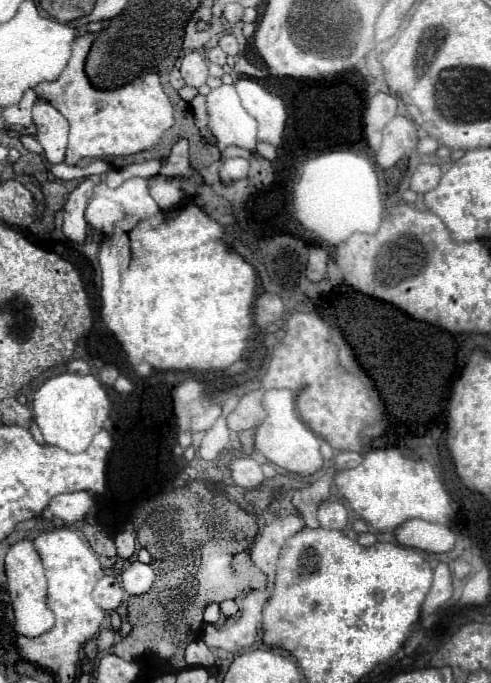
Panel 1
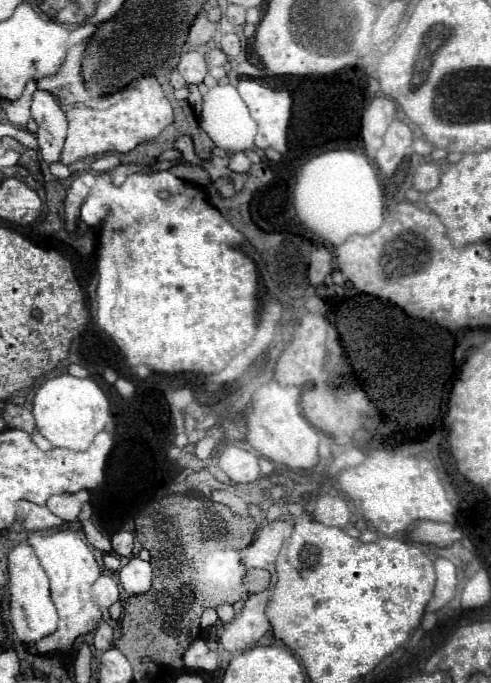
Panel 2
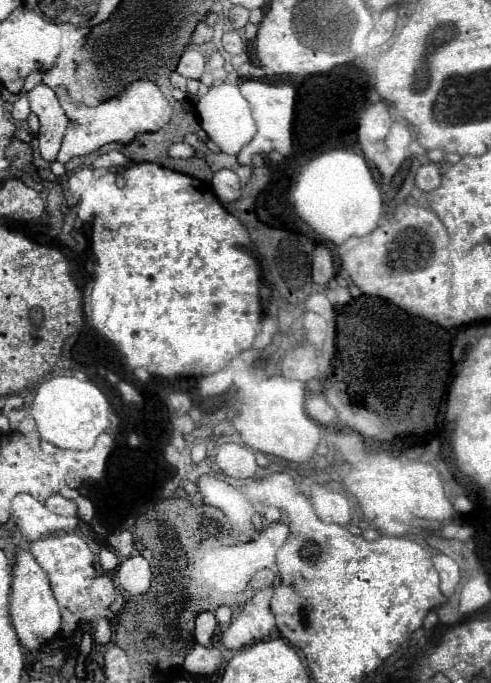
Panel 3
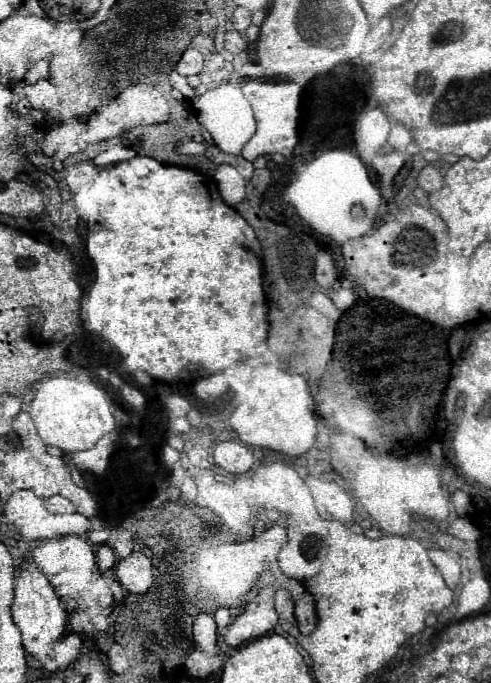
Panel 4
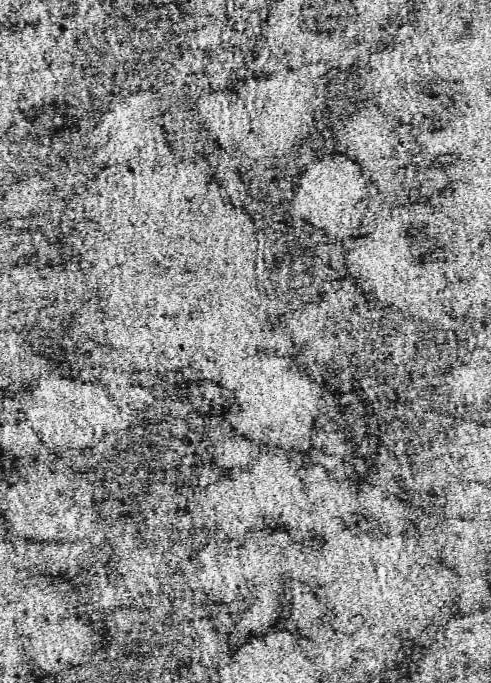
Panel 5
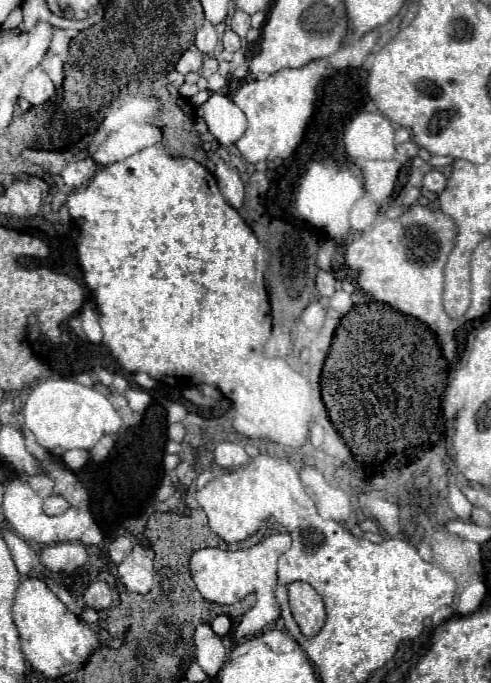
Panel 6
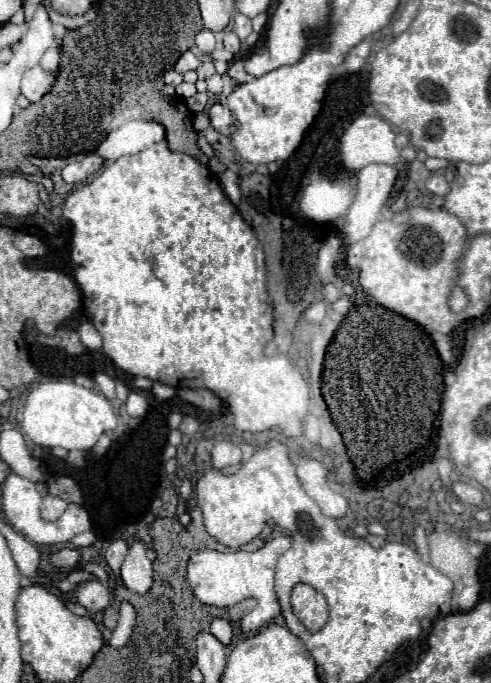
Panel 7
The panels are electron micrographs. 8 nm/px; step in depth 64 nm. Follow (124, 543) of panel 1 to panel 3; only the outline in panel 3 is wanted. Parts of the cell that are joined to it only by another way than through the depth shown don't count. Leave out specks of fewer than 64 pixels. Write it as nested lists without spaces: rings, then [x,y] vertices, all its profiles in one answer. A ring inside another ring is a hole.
[[[120,530],[120,532],[112,534],[112,536],[108,538],[108,542],[110,542],[110,546],[118,552],[120,558],[128,558],[128,556],[132,556],[132,552],[134,552],[134,538],[132,538],[132,534],[130,534],[128,530]]]

